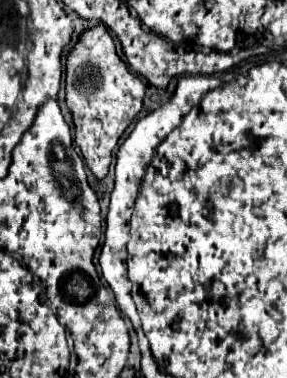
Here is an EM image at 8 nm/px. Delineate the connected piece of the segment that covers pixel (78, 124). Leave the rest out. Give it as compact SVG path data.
M103 24L91 28L81 36L77 46L67 54L67 106L75 122L75 142L89 170L101 180L107 176L113 160L113 150L127 130L127 126L141 112L145 84L131 68L117 56L115 40Z

